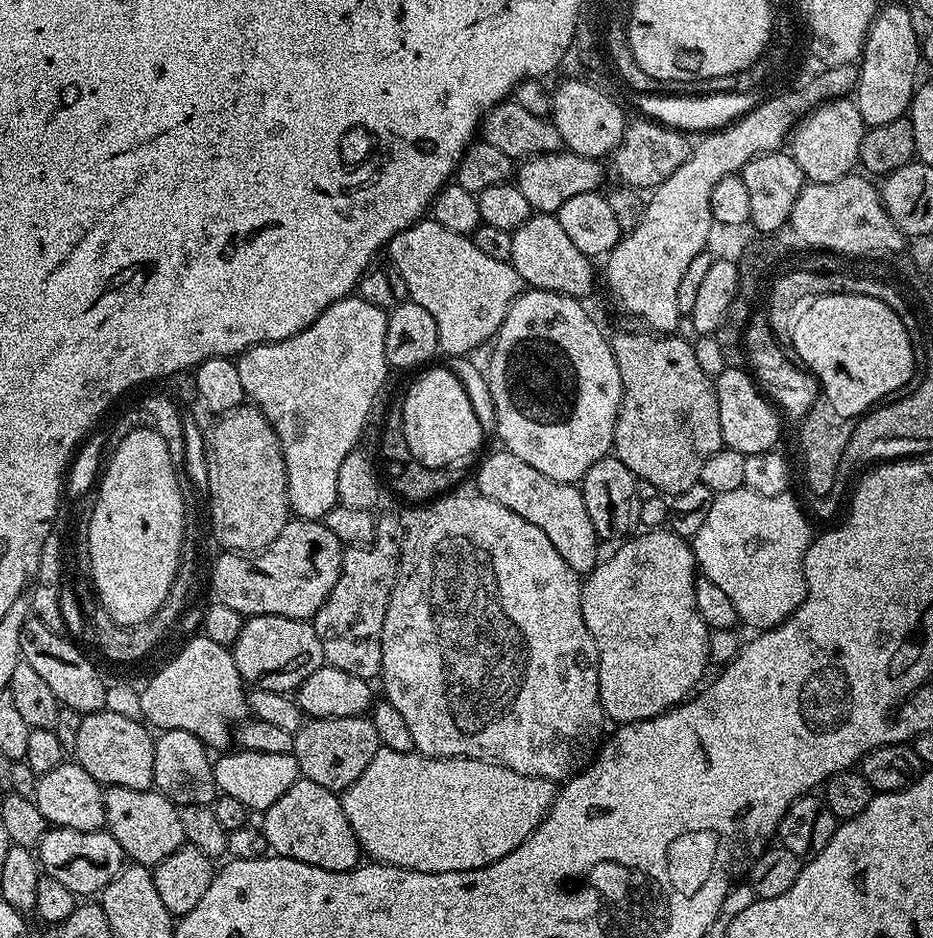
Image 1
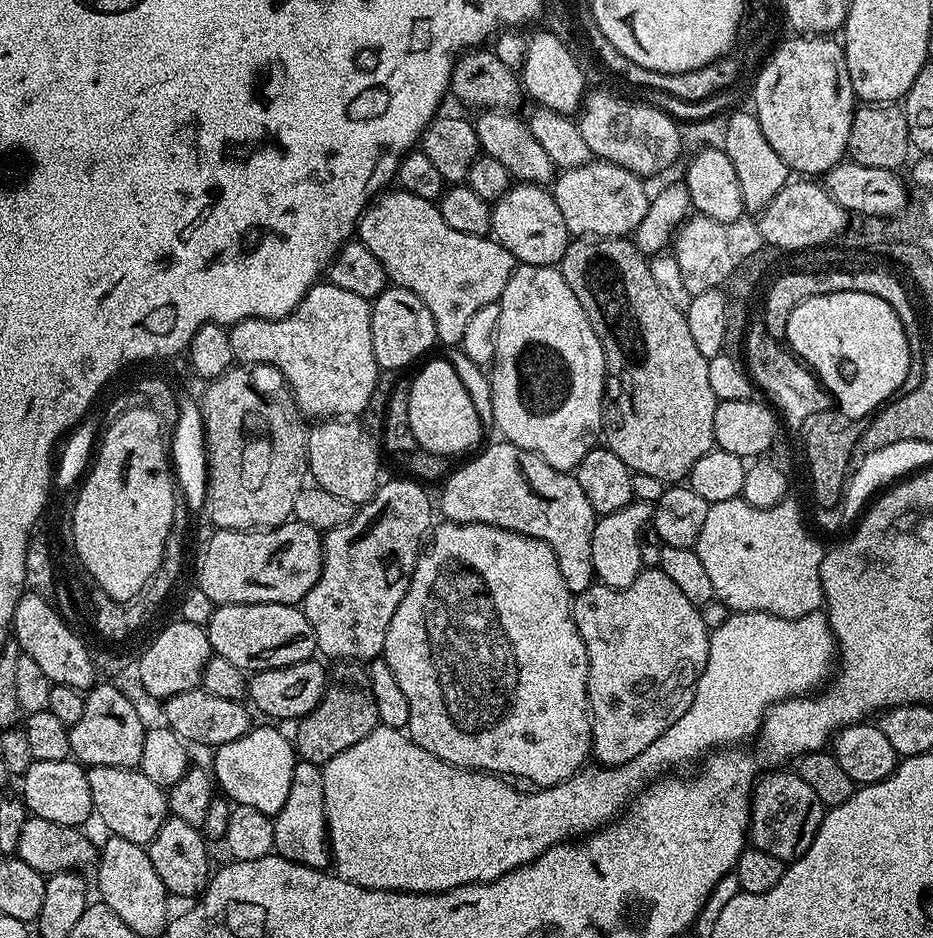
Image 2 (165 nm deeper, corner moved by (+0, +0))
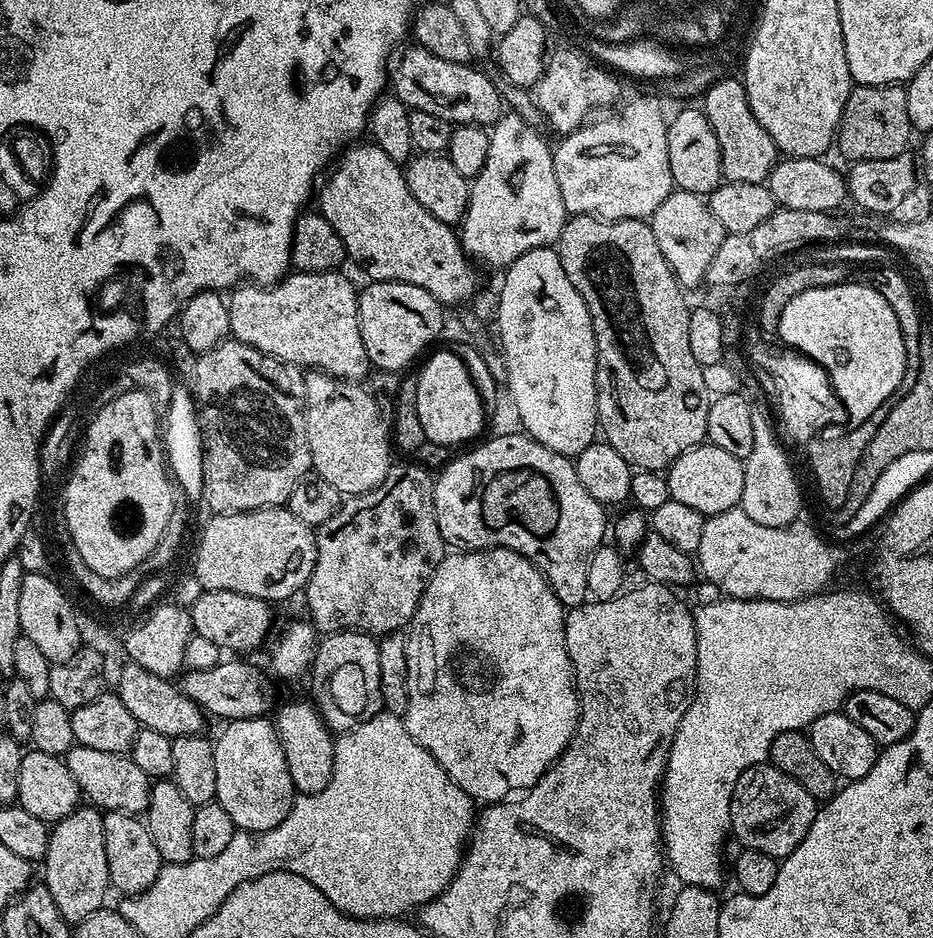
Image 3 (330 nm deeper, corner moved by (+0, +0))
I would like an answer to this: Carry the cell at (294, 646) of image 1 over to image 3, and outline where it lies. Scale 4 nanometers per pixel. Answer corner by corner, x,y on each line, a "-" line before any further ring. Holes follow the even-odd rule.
210,590
203,592
190,609
192,613
193,633
202,638
210,638
222,650
232,654
252,652
264,644
264,639
272,632
273,605
266,600
259,600
246,594
234,594
230,590

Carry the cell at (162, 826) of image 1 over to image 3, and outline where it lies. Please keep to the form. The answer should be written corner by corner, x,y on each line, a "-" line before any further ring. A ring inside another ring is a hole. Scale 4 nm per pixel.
75,743
72,749
64,753
62,759
70,774
74,774
74,782
78,782
83,799
89,805
104,812
147,813
152,784
150,777
142,774
139,766
134,766
131,755
106,750
90,750
90,746

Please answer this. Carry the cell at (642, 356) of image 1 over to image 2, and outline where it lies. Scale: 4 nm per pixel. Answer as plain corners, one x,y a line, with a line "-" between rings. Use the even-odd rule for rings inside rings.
623,236
576,238
562,254
558,267
602,342
606,365
603,443
622,458
631,472
651,474
665,486
676,486
687,481
694,462
715,445
714,410
718,401
710,387
708,357
700,353
690,335
685,309
660,289
651,266
644,260
645,253

